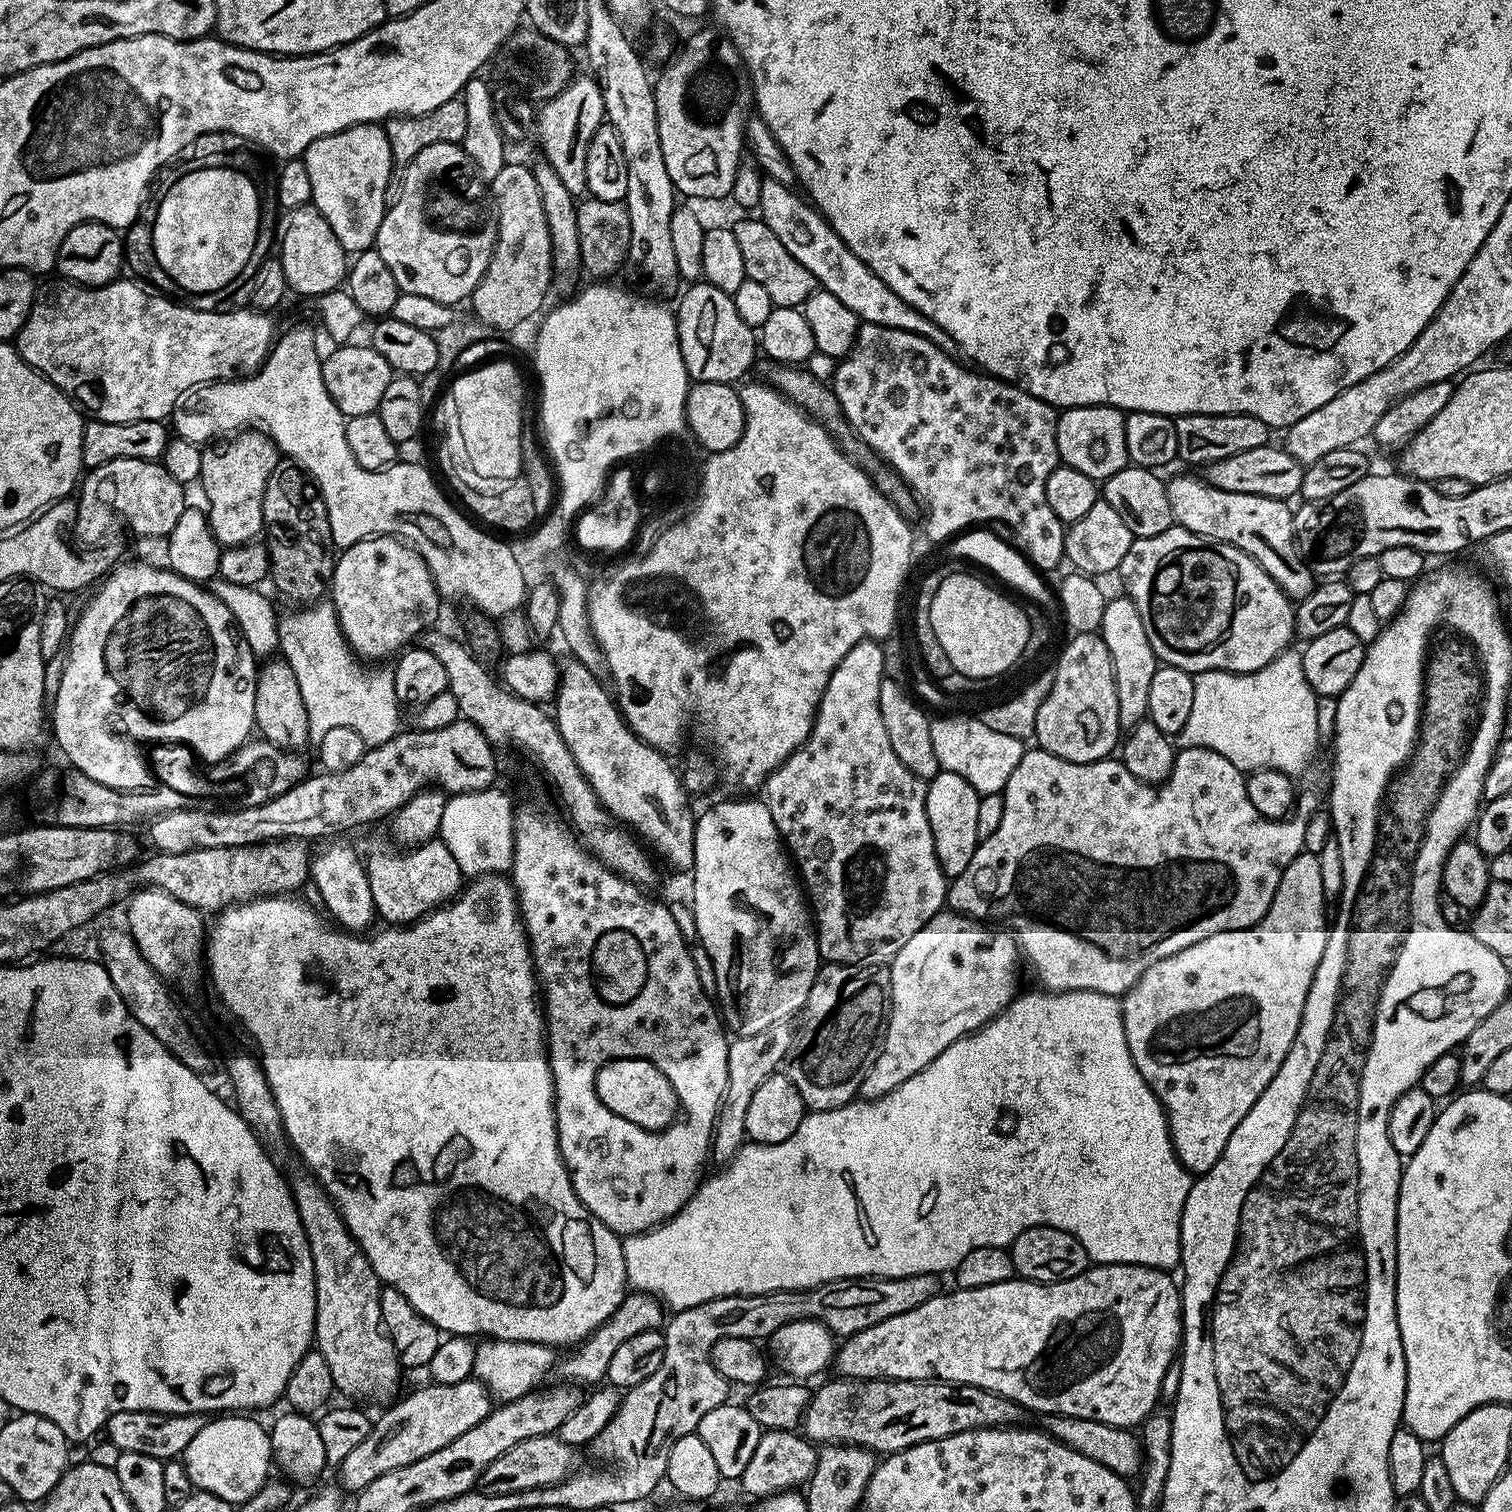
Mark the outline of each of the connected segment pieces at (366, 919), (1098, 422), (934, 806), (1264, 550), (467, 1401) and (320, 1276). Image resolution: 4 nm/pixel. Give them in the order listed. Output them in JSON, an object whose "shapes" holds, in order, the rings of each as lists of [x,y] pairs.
{"shapes":[[[[340,838],[325,844],[328,845],[317,856],[315,853],[311,857],[310,884],[316,887],[321,902],[325,904],[341,929],[357,934],[363,933],[371,929],[372,920],[377,919],[365,861],[350,845],[343,844]]],[[[1091,404],[1077,408],[1065,408],[1057,415],[1058,454],[1067,467],[1082,470],[1097,482],[1118,474],[1118,470],[1129,467],[1130,461],[1126,450],[1125,413],[1106,404]]],[[[941,771],[934,779],[927,781],[926,818],[934,834],[934,850],[945,877],[961,876],[974,858],[974,850],[980,843],[978,838],[978,802],[980,793],[962,778],[962,774]]],[[[1199,475],[1196,476],[1176,476],[1173,480],[1167,481],[1173,521],[1179,527],[1199,536],[1220,540],[1224,544],[1233,544],[1238,550],[1242,550],[1250,558],[1254,558],[1254,562],[1258,562],[1258,566],[1262,566],[1262,570],[1266,570],[1266,574],[1270,574],[1270,578],[1274,578],[1276,585],[1292,601],[1299,602],[1302,598],[1306,598],[1306,594],[1312,592],[1318,580],[1296,549],[1296,522],[1293,509],[1291,507],[1288,509],[1289,505],[1283,500],[1266,498],[1258,494],[1234,494],[1230,490],[1218,490],[1218,486],[1210,486],[1207,480]]],[[[475,1378],[453,1384],[428,1382],[425,1388],[402,1396],[395,1401],[397,1404],[393,1408],[375,1417],[370,1434],[366,1434],[364,1441],[342,1458],[338,1472],[339,1483],[345,1493],[361,1492],[374,1482],[374,1478],[382,1478],[382,1474],[390,1474],[390,1470],[410,1466],[410,1462],[418,1462],[418,1458],[426,1458],[426,1454],[434,1454],[434,1450],[450,1446],[454,1438],[462,1438],[466,1430],[474,1430],[474,1426],[486,1419],[494,1407],[492,1393]]],[[[297,1166],[292,1172],[292,1178],[290,1176],[290,1187],[298,1218],[310,1242],[310,1254],[314,1258],[315,1351],[320,1352],[330,1365],[330,1378],[334,1378],[334,1389],[339,1395],[341,1392],[344,1396],[357,1396],[360,1400],[384,1400],[392,1395],[395,1397],[402,1369],[394,1350],[394,1342],[384,1329],[380,1279],[350,1234],[340,1211],[336,1209],[336,1203],[328,1197],[315,1176]]]]}

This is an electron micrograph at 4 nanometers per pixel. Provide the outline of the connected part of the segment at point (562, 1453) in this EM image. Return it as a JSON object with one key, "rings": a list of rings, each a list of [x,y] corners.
{"rings":[[[556,1434],[520,1440],[484,1468],[480,1473],[479,1487],[489,1496],[502,1496],[511,1492],[525,1492],[531,1488],[550,1488],[553,1484],[562,1484],[574,1472],[572,1463],[576,1456],[572,1452],[575,1452],[573,1445],[562,1442]]]}

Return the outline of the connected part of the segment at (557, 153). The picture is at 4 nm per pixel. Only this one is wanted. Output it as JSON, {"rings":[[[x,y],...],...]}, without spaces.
{"rings":[[[591,75],[579,76],[569,80],[563,92],[543,101],[534,116],[534,136],[540,139],[543,159],[554,166],[554,174],[558,174],[566,190],[570,190],[570,194],[577,198],[583,197],[588,190],[586,150],[590,146],[590,138],[594,138],[606,120],[602,90]]]}

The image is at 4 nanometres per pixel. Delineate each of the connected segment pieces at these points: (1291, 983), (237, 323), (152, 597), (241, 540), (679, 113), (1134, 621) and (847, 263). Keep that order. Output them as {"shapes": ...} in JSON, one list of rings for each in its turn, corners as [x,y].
{"shapes":[[[[1303,851],[1286,866],[1282,878],[1278,882],[1278,890],[1274,894],[1274,902],[1270,902],[1270,910],[1254,926],[1242,930],[1226,930],[1222,934],[1210,934],[1210,938],[1202,938],[1202,942],[1194,942],[1194,946],[1186,946],[1186,950],[1178,950],[1178,954],[1170,954],[1170,958],[1162,958],[1140,976],[1140,980],[1122,997],[1124,1009],[1124,1029],[1126,1042],[1130,1046],[1130,1058],[1134,1058],[1134,1066],[1138,1066],[1138,1074],[1146,1078],[1150,1090],[1164,1105],[1164,1113],[1168,1115],[1168,1129],[1172,1135],[1172,1145],[1176,1157],[1192,1174],[1208,1172],[1220,1160],[1222,1150],[1226,1150],[1226,1142],[1230,1142],[1230,1134],[1250,1114],[1250,1106],[1258,1102],[1262,1090],[1270,1086],[1270,1078],[1278,1074],[1278,1066],[1290,1054],[1290,1046],[1294,1046],[1294,1038],[1298,1034],[1298,1026],[1302,1022],[1302,1010],[1306,1006],[1306,994],[1310,994],[1310,986],[1314,982],[1314,974],[1318,970],[1318,962],[1322,962],[1322,954],[1328,941],[1329,917],[1324,917],[1326,901],[1323,896],[1321,867],[1315,852]]],[[[56,278],[53,284],[45,288],[43,285],[37,291],[26,322],[20,327],[20,335],[14,340],[20,357],[91,419],[102,422],[164,422],[189,392],[205,384],[239,377],[243,368],[249,368],[247,371],[255,374],[264,367],[278,336],[276,324],[267,311],[253,310],[248,306],[236,308],[233,312],[187,308],[184,304],[175,304],[172,298],[153,294],[135,279],[124,279],[89,286]]],[[[132,564],[129,568],[124,568],[121,572],[113,571],[111,573],[112,580],[105,579],[103,581],[104,588],[97,587],[96,601],[85,610],[80,616],[80,625],[73,627],[70,632],[70,639],[67,641],[66,649],[68,651],[68,661],[65,666],[65,673],[62,674],[61,685],[58,686],[58,692],[54,697],[54,703],[56,705],[51,705],[50,708],[50,732],[56,735],[56,744],[61,748],[62,751],[68,755],[68,764],[73,768],[77,768],[82,775],[88,775],[90,778],[95,780],[95,782],[101,783],[103,786],[108,786],[112,788],[117,788],[118,791],[124,792],[142,792],[151,789],[154,784],[154,777],[152,775],[152,769],[149,768],[149,761],[146,759],[145,753],[140,753],[136,748],[128,748],[128,744],[123,740],[120,735],[129,736],[132,740],[150,740],[149,742],[167,742],[171,745],[183,744],[189,746],[193,753],[201,760],[209,760],[210,763],[216,764],[219,762],[227,761],[228,757],[232,755],[233,752],[237,752],[238,749],[243,746],[243,744],[249,743],[250,737],[254,732],[254,725],[256,719],[254,718],[254,698],[256,697],[256,678],[258,675],[258,657],[253,654],[250,650],[250,646],[246,642],[246,638],[240,632],[240,627],[236,624],[236,616],[230,614],[230,610],[226,610],[226,606],[217,598],[213,592],[211,592],[207,587],[201,586],[197,581],[187,580],[182,578],[177,572],[169,570],[167,567],[161,566],[161,568],[155,568],[152,564],[144,564],[139,568],[138,565]]],[[[259,430],[241,431],[228,442],[221,456],[216,456],[212,446],[203,449],[198,484],[204,487],[204,496],[208,499],[208,525],[214,538],[224,548],[233,548],[253,543],[259,537],[256,535],[264,532],[262,502],[266,482],[282,456],[276,443]]],[[[704,28],[701,32],[694,33],[681,48],[679,46],[675,55],[663,65],[664,73],[661,74],[660,80],[658,76],[654,84],[656,113],[658,114],[658,138],[662,142],[662,159],[666,162],[666,174],[670,174],[670,182],[676,187],[677,193],[681,197],[693,196],[696,200],[720,200],[723,196],[725,198],[731,197],[735,174],[739,170],[742,157],[746,152],[746,121],[754,108],[752,84],[748,81],[748,72],[744,68],[744,60],[740,56],[740,51],[733,46],[732,41],[727,36],[719,31],[716,32]]],[[[1119,594],[1104,605],[1099,635],[1110,650],[1110,662],[1114,666],[1114,690],[1118,690],[1118,718],[1121,725],[1131,726],[1142,722],[1150,706],[1150,681],[1158,667],[1150,638],[1146,638],[1146,626],[1142,626],[1145,613],[1134,606],[1126,594]]],[[[764,178],[758,216],[766,226],[770,226],[770,230],[774,230],[774,238],[778,238],[778,242],[782,242],[782,246],[786,246],[786,250],[790,250],[790,254],[794,254],[794,258],[798,258],[798,262],[802,262],[802,266],[814,274],[817,285],[823,291],[834,294],[842,306],[854,310],[857,318],[865,324],[906,330],[934,342],[934,346],[943,352],[952,354],[957,351],[946,330],[914,310],[914,306],[902,302],[902,298],[898,298],[898,294],[894,294],[894,290],[890,290],[890,286],[886,286],[886,282],[882,282],[882,278],[878,278],[878,274],[874,274],[874,270],[870,270],[870,266],[866,266],[866,262],[862,262],[862,258],[858,258],[858,254],[854,254],[854,250],[850,250],[842,238],[838,238],[838,234],[815,207],[799,191],[792,191],[796,190],[787,184]]]]}

